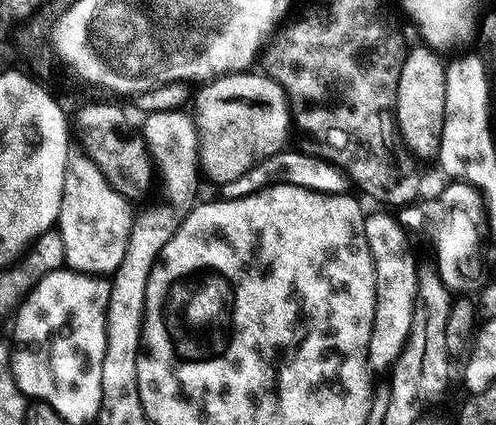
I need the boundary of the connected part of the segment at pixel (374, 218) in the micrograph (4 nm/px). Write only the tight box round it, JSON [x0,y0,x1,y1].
[365,209,419,372]

